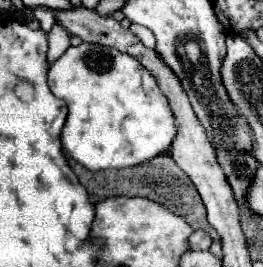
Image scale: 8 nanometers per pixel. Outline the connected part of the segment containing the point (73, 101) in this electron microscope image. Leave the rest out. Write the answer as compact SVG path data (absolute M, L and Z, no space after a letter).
M82 42L80 46L70 46L56 62L50 64L48 86L54 96L62 98L68 106L68 118L62 130L62 148L88 170L136 166L168 150L172 144L176 126L168 102L160 92L156 80L132 56L112 46L88 42Z

